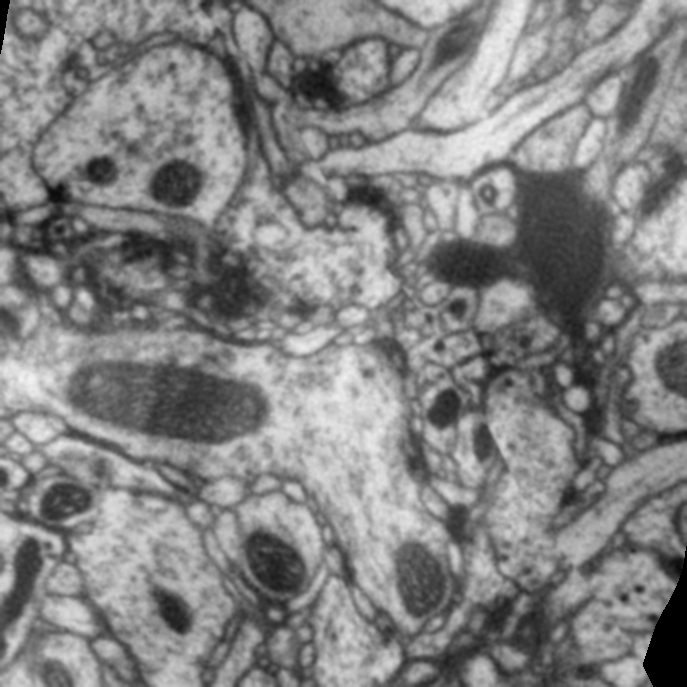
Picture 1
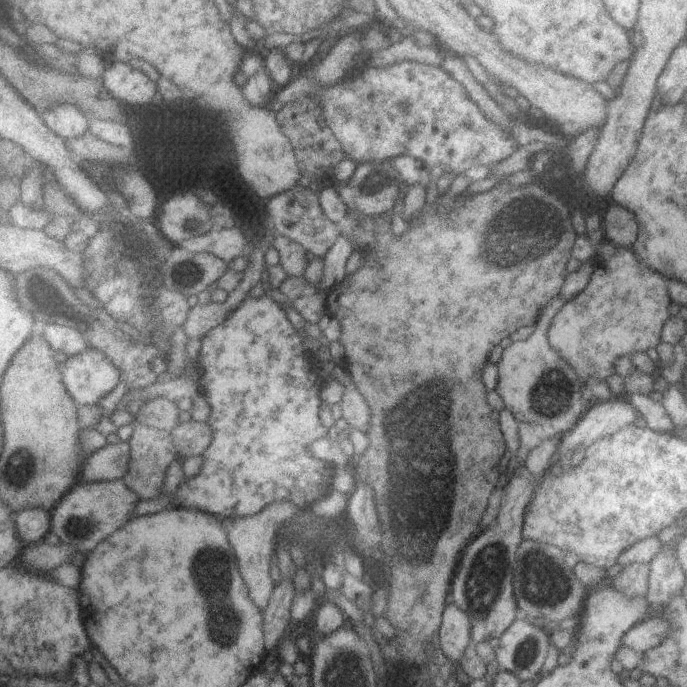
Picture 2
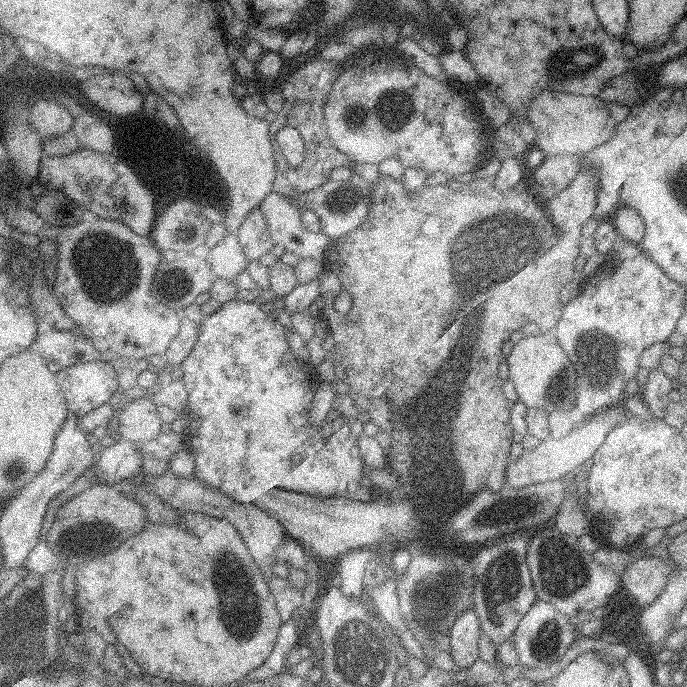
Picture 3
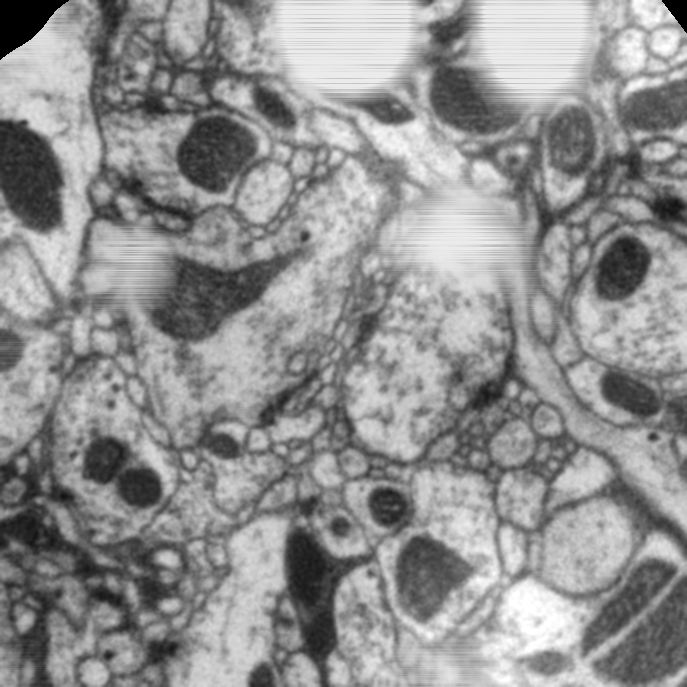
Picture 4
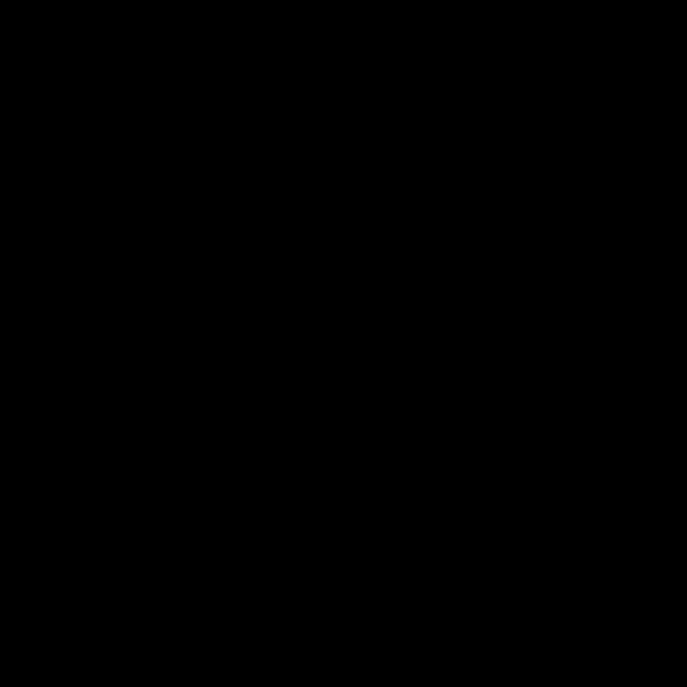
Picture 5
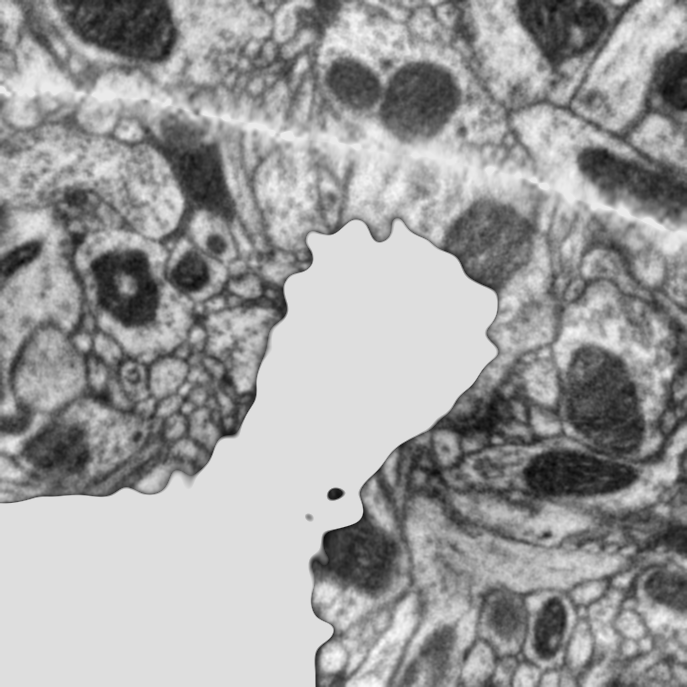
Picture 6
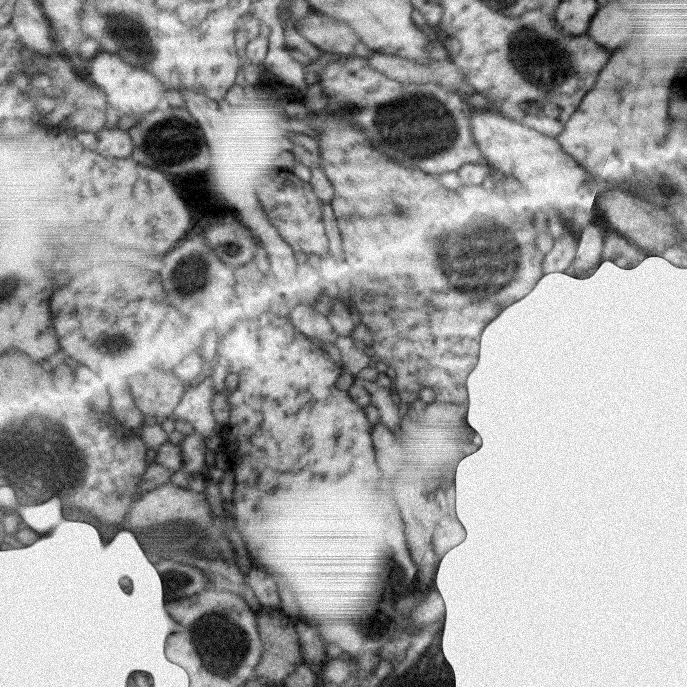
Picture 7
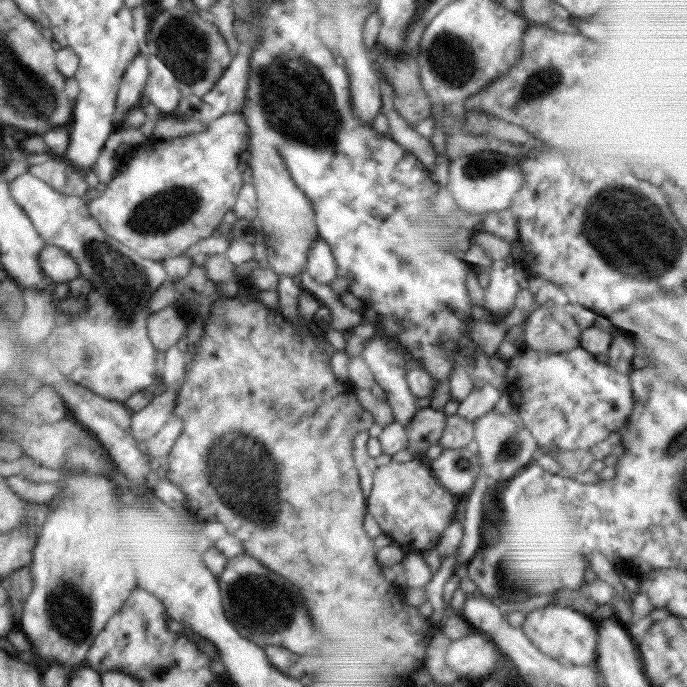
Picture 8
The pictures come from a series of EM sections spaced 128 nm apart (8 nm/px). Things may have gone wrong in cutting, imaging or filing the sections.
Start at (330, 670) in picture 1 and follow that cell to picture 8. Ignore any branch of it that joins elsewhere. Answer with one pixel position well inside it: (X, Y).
(105, 347)

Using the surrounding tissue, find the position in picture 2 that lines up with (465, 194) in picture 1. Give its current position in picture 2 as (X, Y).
(186, 248)

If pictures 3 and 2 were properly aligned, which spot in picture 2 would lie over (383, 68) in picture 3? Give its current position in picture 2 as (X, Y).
(395, 58)

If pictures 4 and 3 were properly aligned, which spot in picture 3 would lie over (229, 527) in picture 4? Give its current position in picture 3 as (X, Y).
(268, 145)

